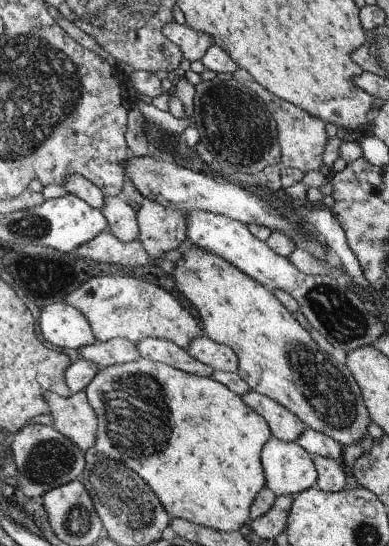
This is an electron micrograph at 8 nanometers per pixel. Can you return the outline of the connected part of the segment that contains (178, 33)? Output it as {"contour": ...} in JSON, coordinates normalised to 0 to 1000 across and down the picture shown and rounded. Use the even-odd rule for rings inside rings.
{"contour":[[[450,37],[424,44],[416,57],[445,81],[460,84],[473,106],[488,114],[517,110],[537,86],[553,81],[550,70],[540,62],[506,59],[486,46],[460,44]]]}

